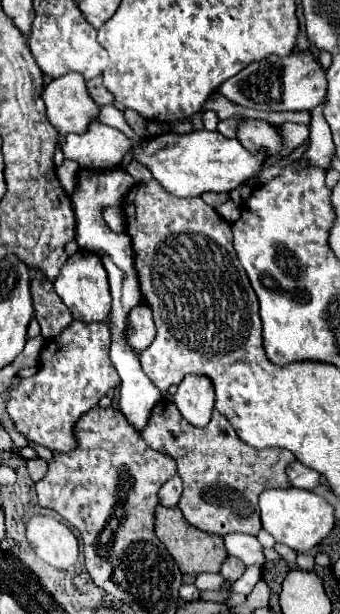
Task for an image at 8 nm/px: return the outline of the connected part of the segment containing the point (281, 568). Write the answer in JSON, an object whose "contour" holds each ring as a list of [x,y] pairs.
{"contour":[[[268,562],[268,564],[264,566],[262,576],[264,576],[264,580],[268,582],[268,586],[270,586],[270,590],[272,590],[270,596],[278,596],[278,594],[280,594],[282,578],[284,578],[288,572],[290,572],[290,568],[286,568],[286,562],[278,562],[278,564]]]}

